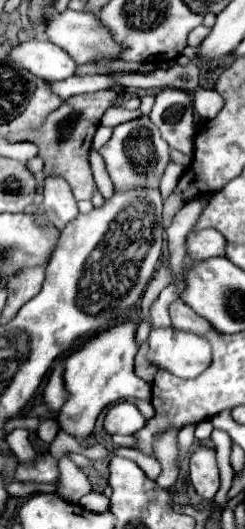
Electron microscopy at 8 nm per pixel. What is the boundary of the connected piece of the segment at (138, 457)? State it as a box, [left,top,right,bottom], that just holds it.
[112,448,161,480]

